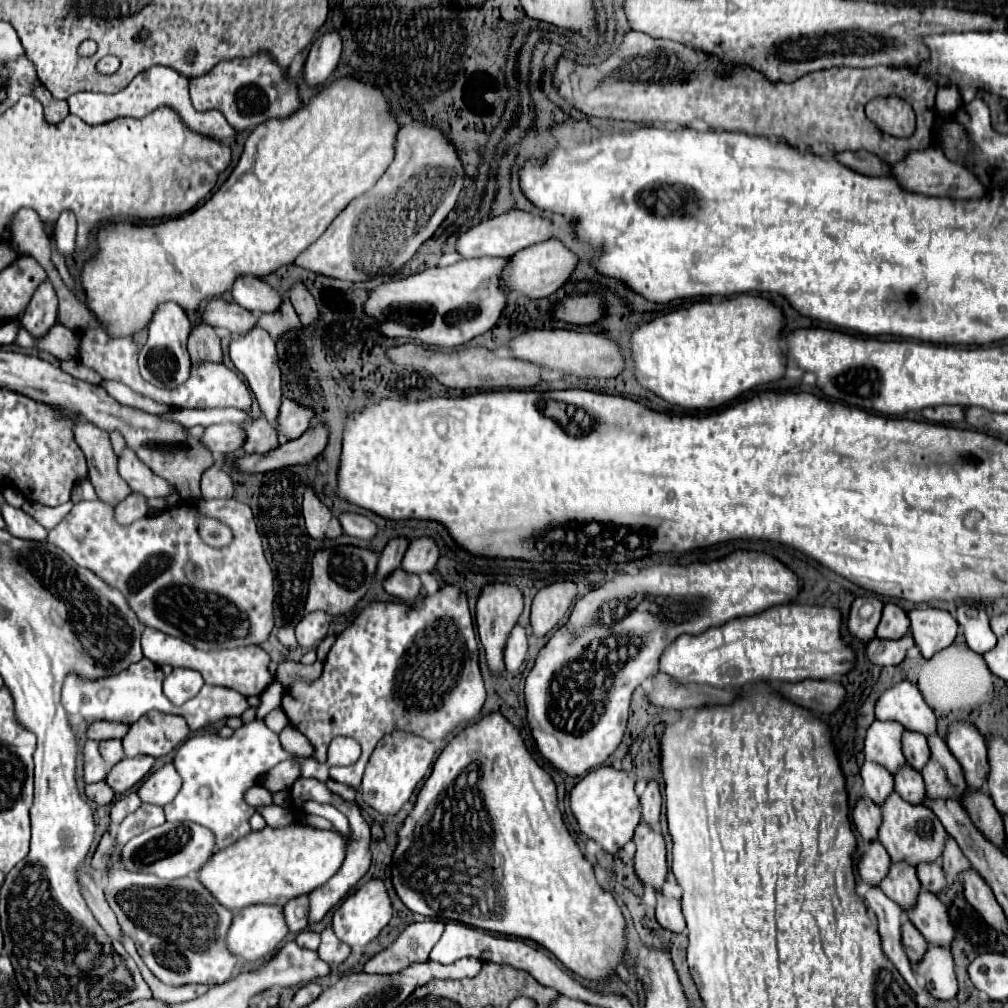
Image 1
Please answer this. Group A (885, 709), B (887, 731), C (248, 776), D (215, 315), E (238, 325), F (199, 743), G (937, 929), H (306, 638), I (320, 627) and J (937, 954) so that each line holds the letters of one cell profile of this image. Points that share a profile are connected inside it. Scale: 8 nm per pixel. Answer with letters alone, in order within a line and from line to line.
A
B
C F
D E
G
H I
J

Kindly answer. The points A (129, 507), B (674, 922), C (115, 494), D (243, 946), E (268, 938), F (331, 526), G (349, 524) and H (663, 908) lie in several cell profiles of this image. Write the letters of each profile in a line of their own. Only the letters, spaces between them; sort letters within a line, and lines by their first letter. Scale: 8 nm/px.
A
B H
C
D E
F
G

